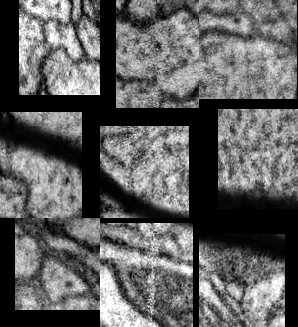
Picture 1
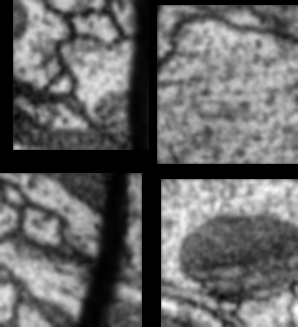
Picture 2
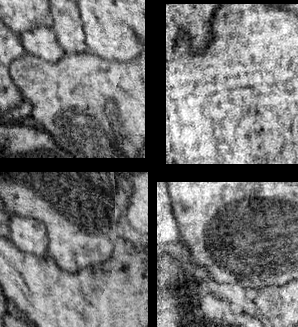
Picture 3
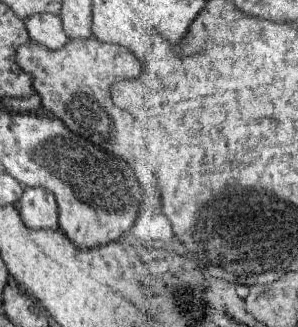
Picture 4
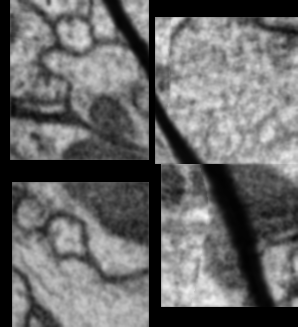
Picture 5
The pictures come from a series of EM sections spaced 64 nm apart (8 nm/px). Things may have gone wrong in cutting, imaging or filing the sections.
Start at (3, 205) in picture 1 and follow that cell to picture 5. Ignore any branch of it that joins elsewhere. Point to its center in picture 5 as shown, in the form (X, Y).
(68, 235)

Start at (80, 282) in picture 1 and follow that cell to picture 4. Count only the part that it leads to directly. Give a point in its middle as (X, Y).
(23, 312)

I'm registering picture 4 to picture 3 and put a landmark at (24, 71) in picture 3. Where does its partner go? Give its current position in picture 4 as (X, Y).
(32, 60)

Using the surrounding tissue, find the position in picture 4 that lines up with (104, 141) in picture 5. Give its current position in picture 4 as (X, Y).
(80, 134)

